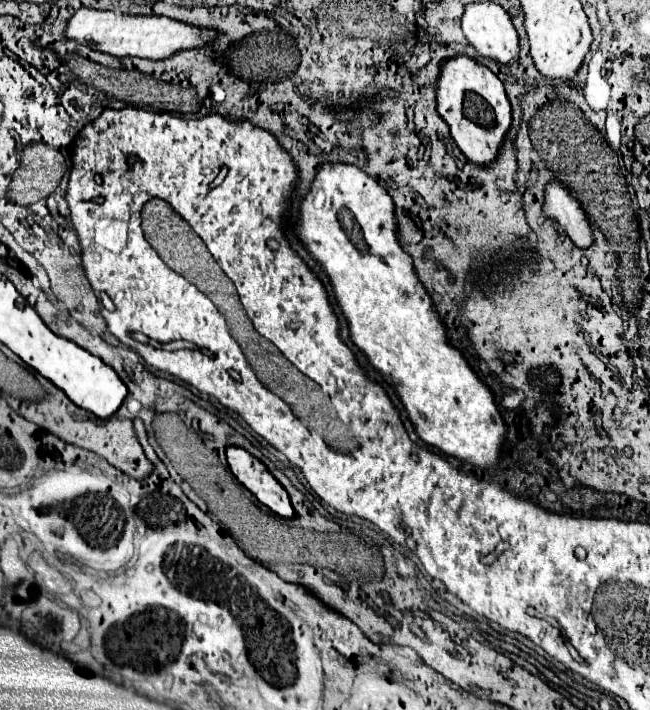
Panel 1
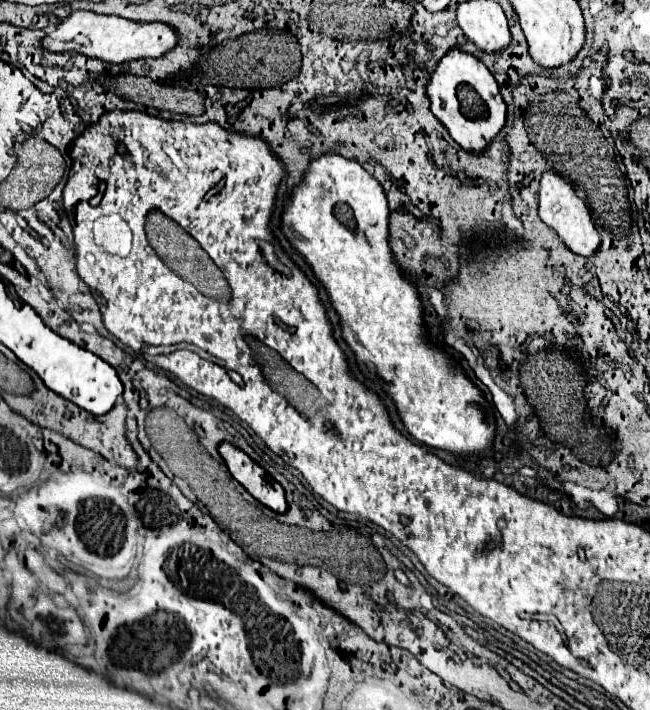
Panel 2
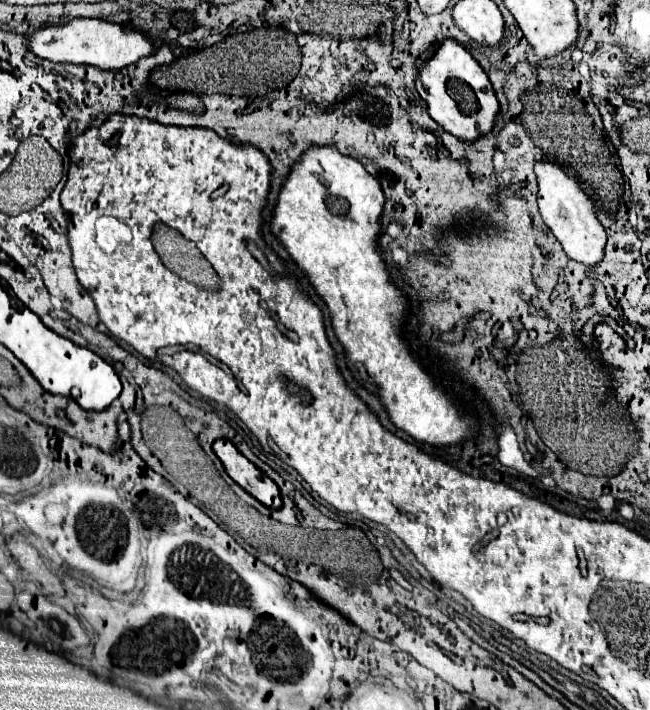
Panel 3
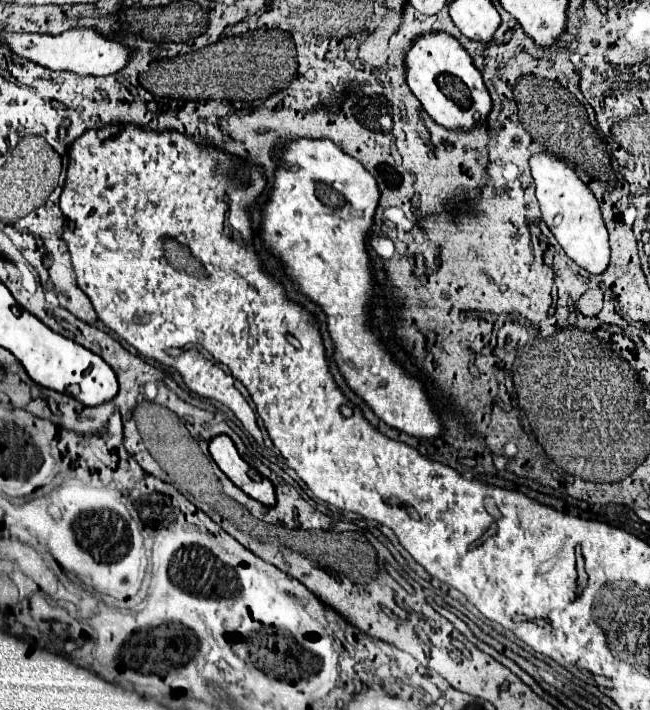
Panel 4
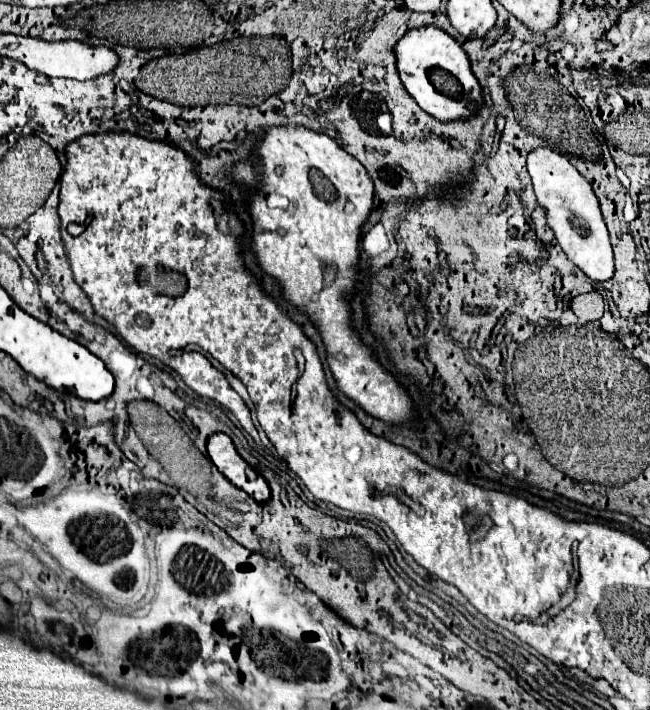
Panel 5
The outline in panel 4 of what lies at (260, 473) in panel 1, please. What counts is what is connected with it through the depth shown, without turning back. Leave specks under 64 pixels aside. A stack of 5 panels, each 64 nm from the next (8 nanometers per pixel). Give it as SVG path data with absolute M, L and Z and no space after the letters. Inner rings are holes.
M214 436L208 444L210 456L212 460L218 464L218 468L242 490L246 492L250 498L262 502L264 506L272 506L276 504L274 498L274 488L272 482L268 478L264 478L262 474L258 474L258 470L254 470L236 450L234 442L226 436Z

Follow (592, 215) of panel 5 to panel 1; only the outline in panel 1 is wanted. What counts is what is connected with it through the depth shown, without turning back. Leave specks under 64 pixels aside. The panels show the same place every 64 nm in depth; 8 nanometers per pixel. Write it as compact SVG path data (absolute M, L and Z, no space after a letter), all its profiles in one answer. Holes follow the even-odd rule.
M550 180L544 190L544 218L552 220L562 228L562 232L572 240L576 248L590 248L594 242L592 226L582 210L580 202L570 194L570 190L556 180Z

